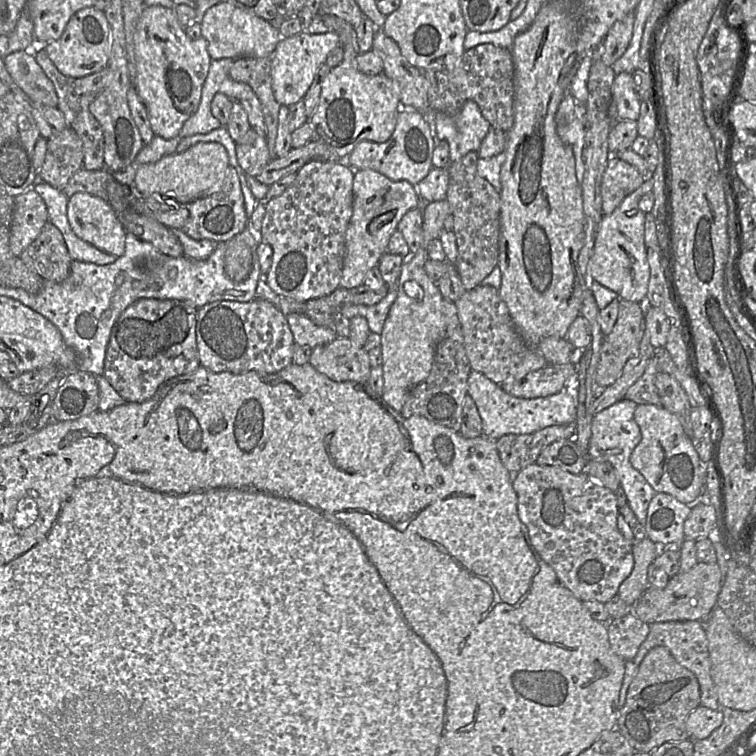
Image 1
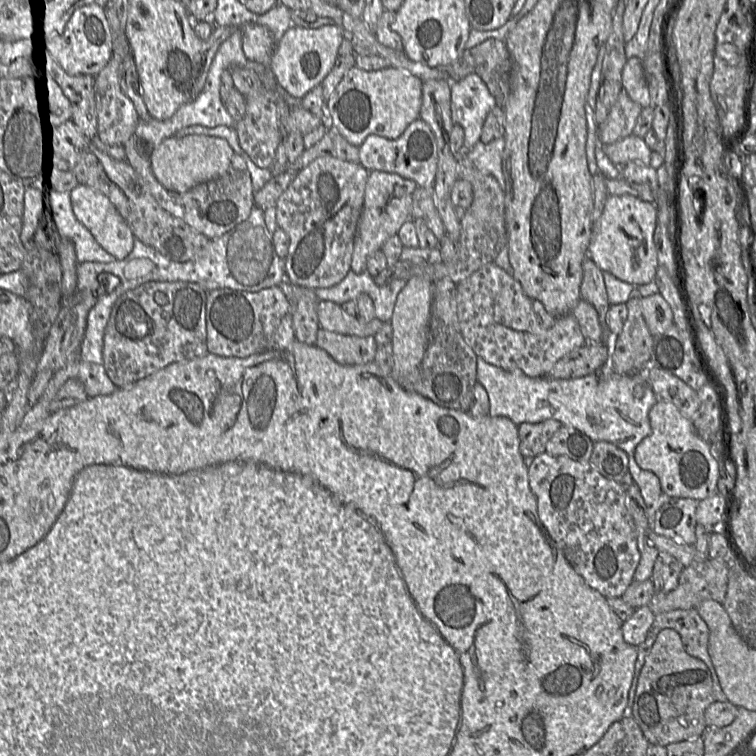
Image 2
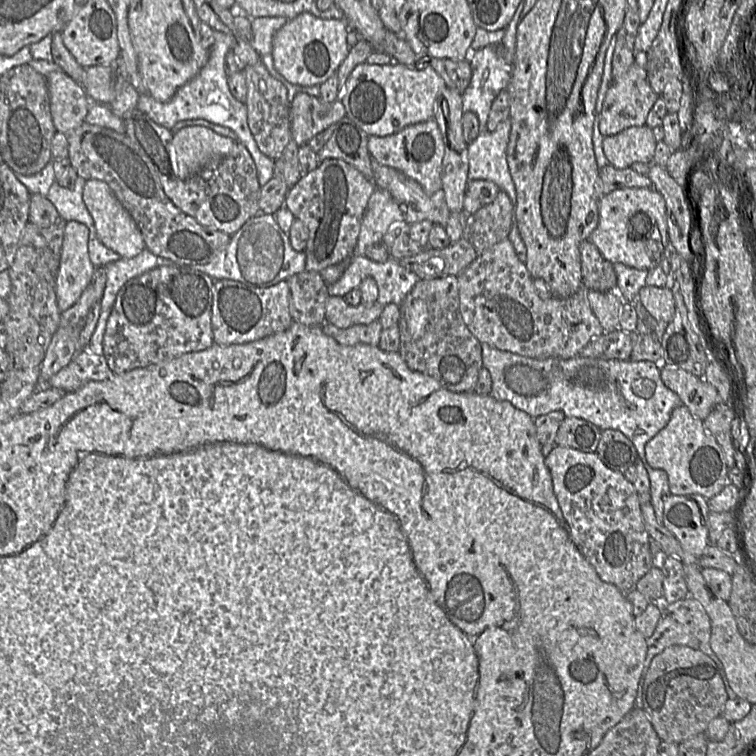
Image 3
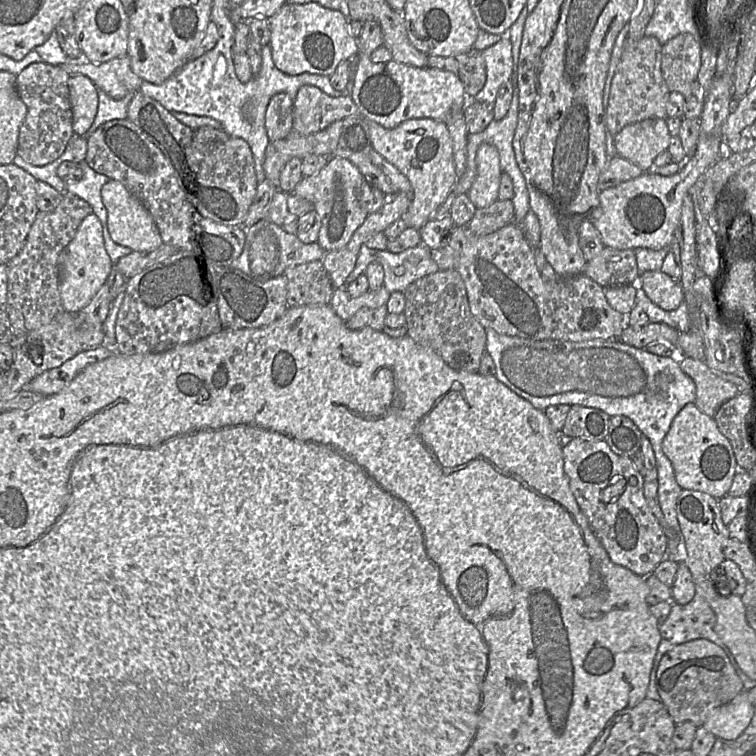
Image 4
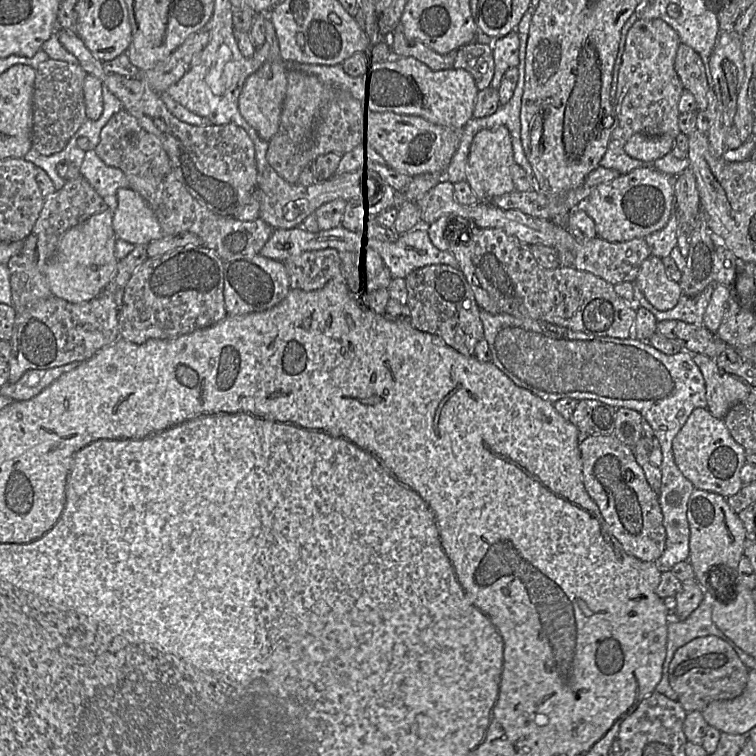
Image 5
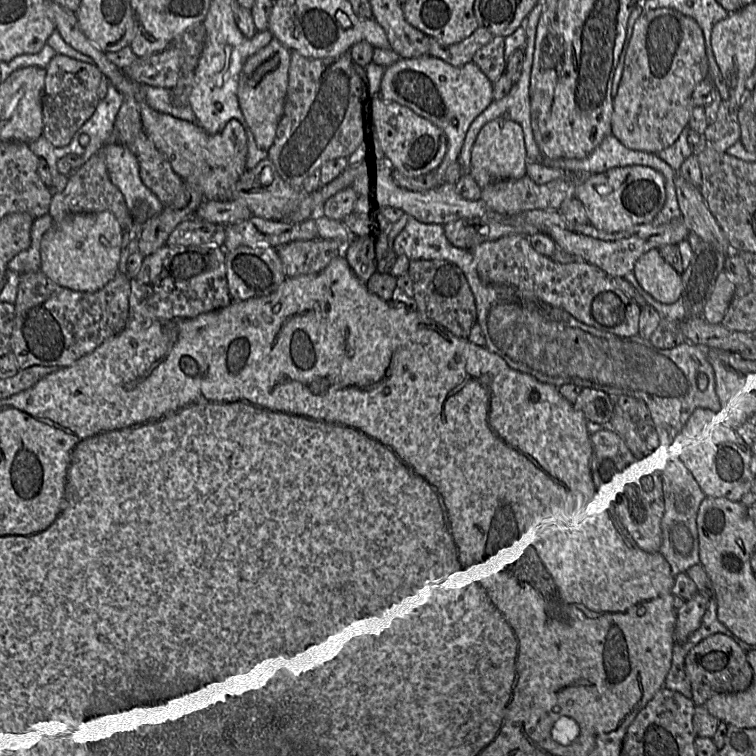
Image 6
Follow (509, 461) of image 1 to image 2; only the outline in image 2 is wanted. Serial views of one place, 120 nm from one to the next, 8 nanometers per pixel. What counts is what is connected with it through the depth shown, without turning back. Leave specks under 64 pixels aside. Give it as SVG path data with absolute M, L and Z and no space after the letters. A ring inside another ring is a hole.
M554 419L539 423L522 423L518 426L519 450L526 461L532 460L546 450L548 441L561 427Z

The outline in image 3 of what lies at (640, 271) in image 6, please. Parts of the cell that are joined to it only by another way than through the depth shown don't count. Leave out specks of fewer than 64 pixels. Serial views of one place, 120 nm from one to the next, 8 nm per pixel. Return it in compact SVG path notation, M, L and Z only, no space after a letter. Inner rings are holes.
M644 285L637 295L637 300L660 326L667 326L672 320L675 301L671 289Z

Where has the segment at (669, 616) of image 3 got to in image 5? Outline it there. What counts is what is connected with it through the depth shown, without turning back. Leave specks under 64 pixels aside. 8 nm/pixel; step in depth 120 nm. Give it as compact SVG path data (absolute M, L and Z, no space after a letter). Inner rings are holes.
M714 591L705 592L699 606L685 619L671 618L667 625L666 655L662 666L662 677L655 691L677 701L677 694L668 679L669 664L676 650L698 637L714 635L728 643L725 636L712 621L712 596Z

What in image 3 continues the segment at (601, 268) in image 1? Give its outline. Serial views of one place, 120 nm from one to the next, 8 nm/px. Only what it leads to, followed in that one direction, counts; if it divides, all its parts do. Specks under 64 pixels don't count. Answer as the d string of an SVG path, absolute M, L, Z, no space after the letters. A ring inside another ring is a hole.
M653 188L616 189L600 198L599 220L589 240L598 248L604 260L622 263L626 266L651 270L664 258L664 249L668 244L666 205L662 195Z

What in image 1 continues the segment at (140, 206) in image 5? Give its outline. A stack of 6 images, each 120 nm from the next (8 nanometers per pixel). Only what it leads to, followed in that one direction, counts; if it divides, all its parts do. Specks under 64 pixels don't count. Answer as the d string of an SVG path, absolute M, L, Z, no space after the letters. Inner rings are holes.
M75 193L68 199L67 218L78 238L117 258L123 255L127 232L106 200Z

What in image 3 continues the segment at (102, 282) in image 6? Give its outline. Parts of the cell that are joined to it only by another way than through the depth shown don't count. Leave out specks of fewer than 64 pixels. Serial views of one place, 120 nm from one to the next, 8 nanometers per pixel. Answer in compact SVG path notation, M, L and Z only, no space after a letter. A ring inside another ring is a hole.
M76 221L67 222L56 278L56 299L61 313L76 303L95 272L96 267L89 258L88 239L87 226Z

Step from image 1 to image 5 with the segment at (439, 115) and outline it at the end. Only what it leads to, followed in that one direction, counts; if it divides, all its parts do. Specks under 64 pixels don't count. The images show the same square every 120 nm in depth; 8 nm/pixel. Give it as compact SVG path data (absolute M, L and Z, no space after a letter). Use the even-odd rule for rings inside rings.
M516 30L492 42L494 75L490 83L491 88L498 89L504 73L509 68L519 65L519 45L519 35Z

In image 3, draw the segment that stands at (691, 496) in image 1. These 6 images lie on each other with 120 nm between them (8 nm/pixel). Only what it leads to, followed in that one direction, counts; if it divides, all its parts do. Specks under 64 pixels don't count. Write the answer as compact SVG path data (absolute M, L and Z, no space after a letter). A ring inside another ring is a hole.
M684 405L673 409L666 426L647 442L645 458L651 468L663 470L667 474L669 492L673 495L699 494L709 499L718 494L728 483L728 466L722 449L704 428L702 420L694 417Z

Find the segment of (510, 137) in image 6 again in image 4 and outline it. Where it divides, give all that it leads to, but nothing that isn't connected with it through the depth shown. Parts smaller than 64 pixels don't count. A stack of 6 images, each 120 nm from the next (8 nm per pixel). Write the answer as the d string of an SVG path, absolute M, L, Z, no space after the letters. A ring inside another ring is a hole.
M482 143L476 152L476 177L467 192L475 208L483 208L498 199L500 185L500 160L497 148Z

